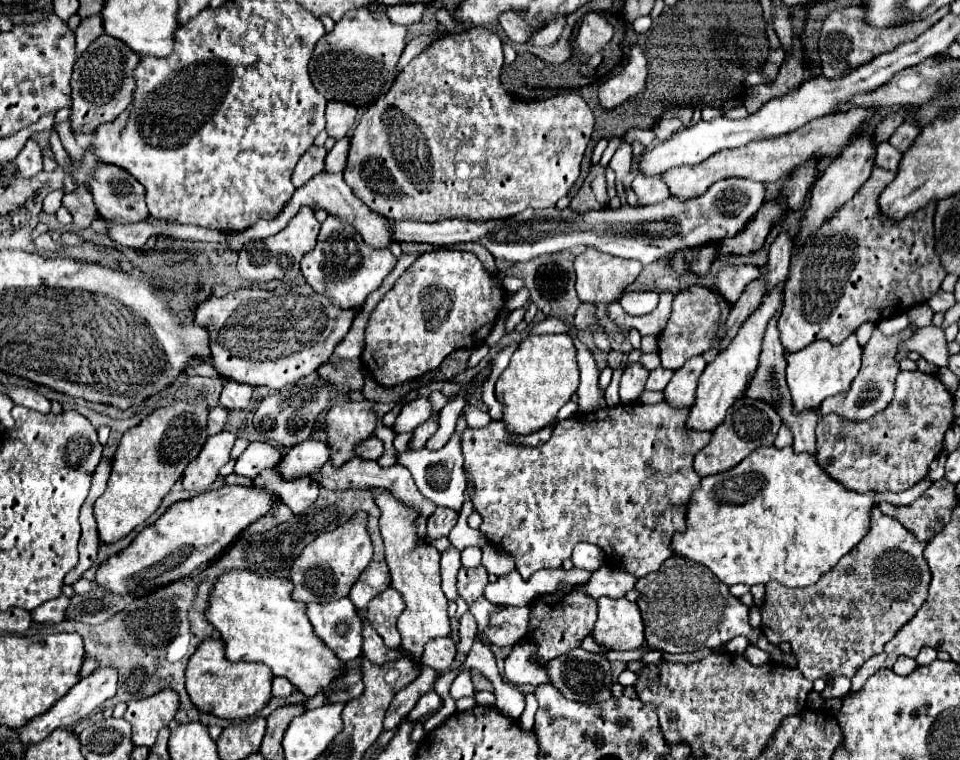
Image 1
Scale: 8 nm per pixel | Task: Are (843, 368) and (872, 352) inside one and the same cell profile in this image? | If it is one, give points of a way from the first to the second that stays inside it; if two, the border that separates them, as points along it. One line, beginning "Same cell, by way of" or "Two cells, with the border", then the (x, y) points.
Two cells, with the border (851, 384), (851, 381), (854, 381), (855, 377), (859, 374), (859, 369), (862, 365), (862, 346)

